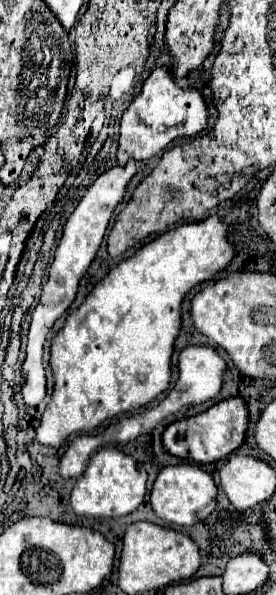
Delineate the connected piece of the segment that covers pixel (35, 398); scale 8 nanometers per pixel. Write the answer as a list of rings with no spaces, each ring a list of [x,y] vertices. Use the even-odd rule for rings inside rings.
[[[128,161],[126,167],[112,167],[108,171],[104,171],[86,191],[86,195],[80,199],[80,203],[76,205],[76,209],[72,211],[72,215],[68,217],[68,221],[64,223],[64,231],[62,231],[62,239],[56,247],[54,253],[54,261],[48,273],[48,281],[42,287],[42,295],[40,295],[40,303],[36,305],[34,313],[32,313],[32,323],[30,323],[30,331],[28,331],[28,345],[26,345],[26,359],[22,363],[22,399],[26,405],[40,405],[46,397],[46,375],[44,375],[44,367],[42,367],[42,353],[44,353],[44,341],[46,335],[50,333],[54,321],[72,305],[76,291],[78,291],[78,283],[84,277],[86,269],[90,267],[90,263],[94,261],[106,227],[110,223],[112,211],[116,209],[116,205],[122,201],[126,185],[130,183],[130,179],[134,177],[134,173],[138,171],[136,161]]]

